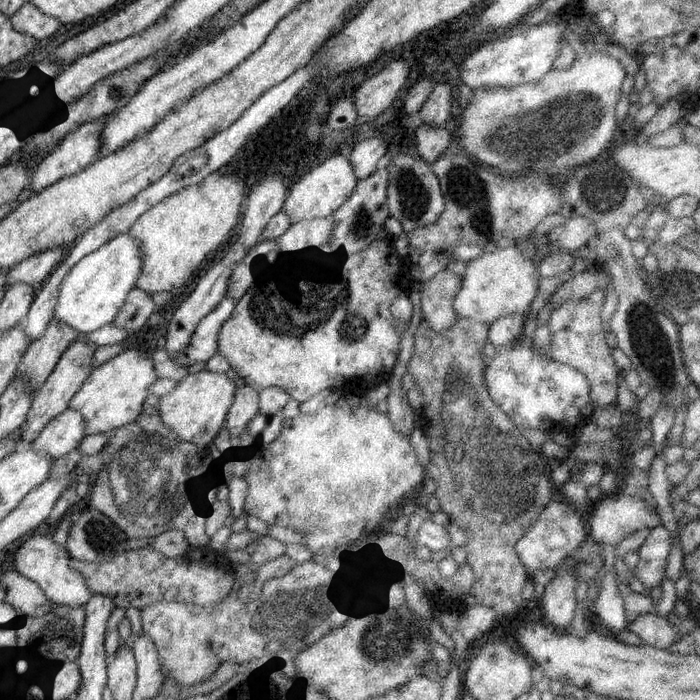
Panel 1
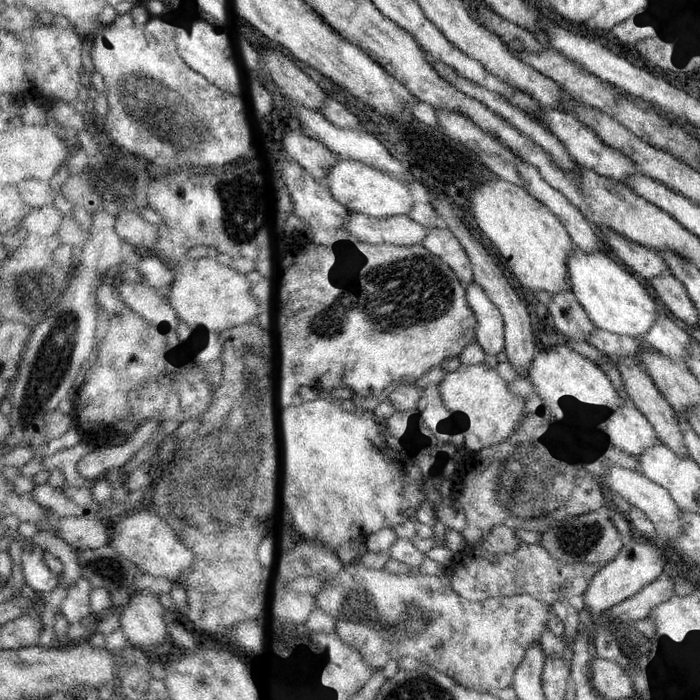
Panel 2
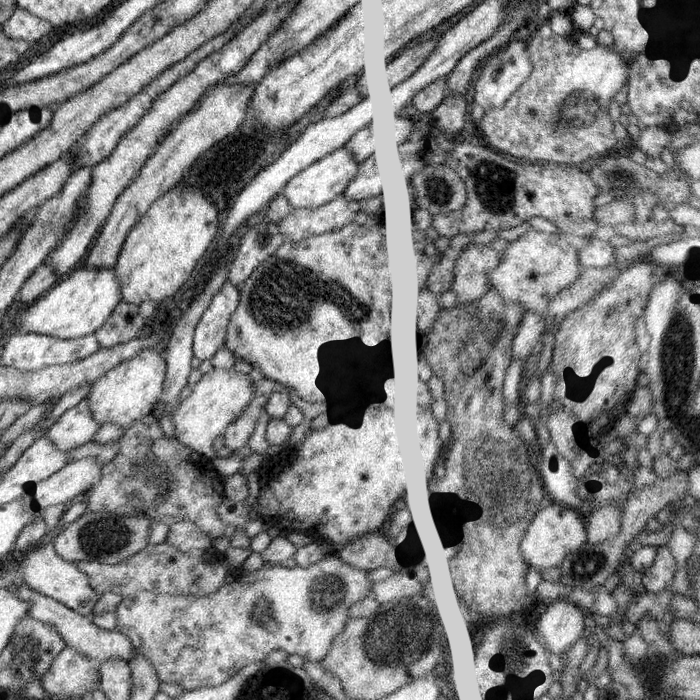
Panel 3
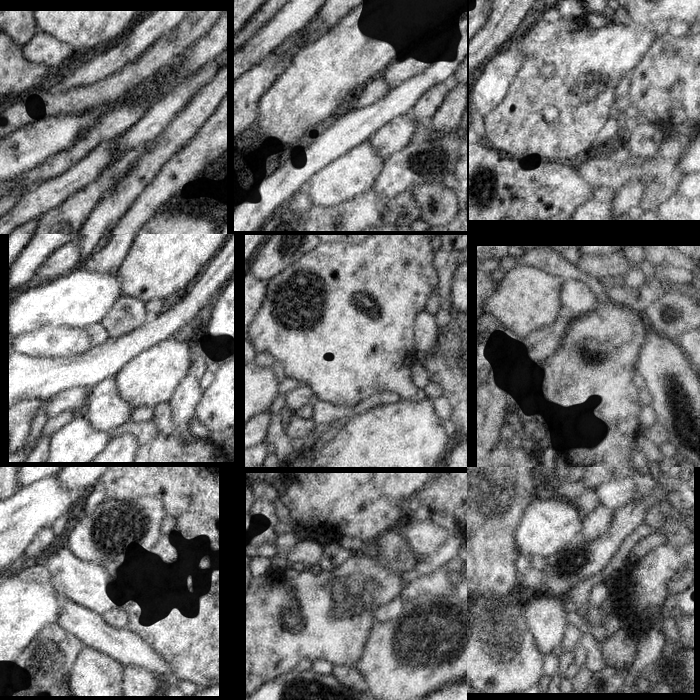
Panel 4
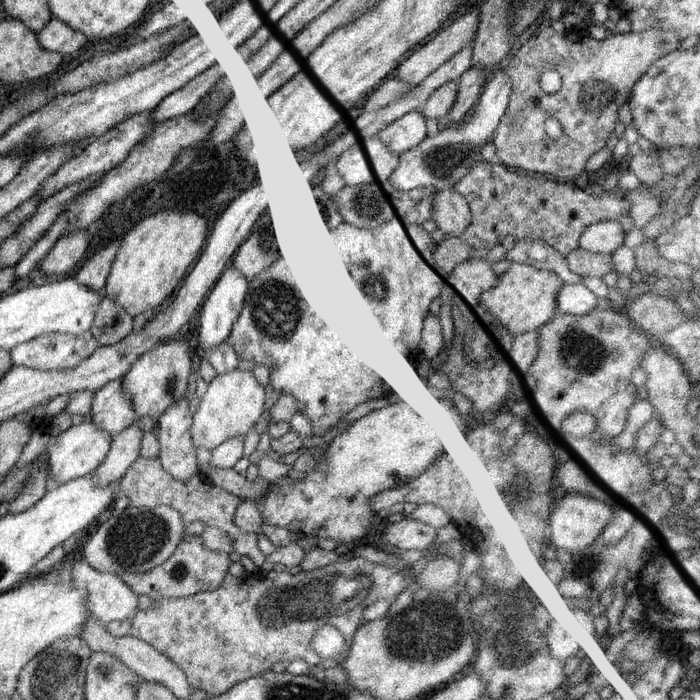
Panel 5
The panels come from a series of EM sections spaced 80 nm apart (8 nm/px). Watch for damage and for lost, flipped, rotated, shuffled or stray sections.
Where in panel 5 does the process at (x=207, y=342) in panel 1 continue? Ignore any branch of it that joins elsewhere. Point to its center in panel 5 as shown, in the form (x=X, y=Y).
(x=219, y=309)

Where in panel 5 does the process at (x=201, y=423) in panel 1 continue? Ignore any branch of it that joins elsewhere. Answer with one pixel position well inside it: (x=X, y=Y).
(x=230, y=405)

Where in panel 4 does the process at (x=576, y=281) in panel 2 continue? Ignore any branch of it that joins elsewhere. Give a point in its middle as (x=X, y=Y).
(x=83, y=299)

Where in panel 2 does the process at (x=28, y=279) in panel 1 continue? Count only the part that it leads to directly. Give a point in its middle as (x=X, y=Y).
(x=648, y=264)

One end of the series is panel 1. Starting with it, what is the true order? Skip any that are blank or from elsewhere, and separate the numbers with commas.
1, 2, 3, 4, 5

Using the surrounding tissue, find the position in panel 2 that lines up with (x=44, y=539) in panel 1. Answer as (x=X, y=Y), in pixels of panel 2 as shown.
(x=649, y=539)

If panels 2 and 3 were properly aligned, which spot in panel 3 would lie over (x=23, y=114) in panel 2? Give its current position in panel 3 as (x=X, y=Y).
(x=697, y=130)

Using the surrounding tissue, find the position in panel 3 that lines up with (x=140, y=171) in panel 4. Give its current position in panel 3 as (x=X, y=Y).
(x=134, y=158)

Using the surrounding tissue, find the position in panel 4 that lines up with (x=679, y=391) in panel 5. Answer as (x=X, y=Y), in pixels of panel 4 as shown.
(x=688, y=397)

